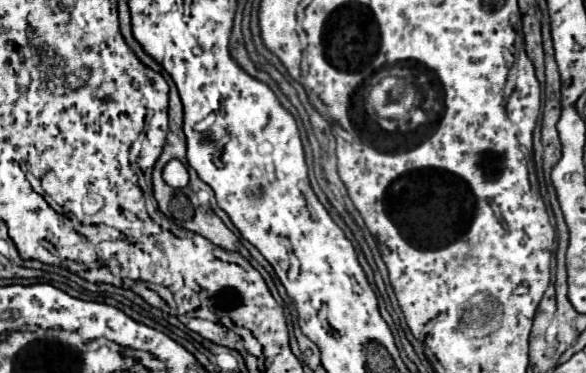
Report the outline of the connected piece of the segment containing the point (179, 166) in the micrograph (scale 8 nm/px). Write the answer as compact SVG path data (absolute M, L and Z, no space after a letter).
M177 159L169 161L163 169L163 179L167 185L171 185L173 189L183 189L189 183L189 173L185 169L185 165Z

